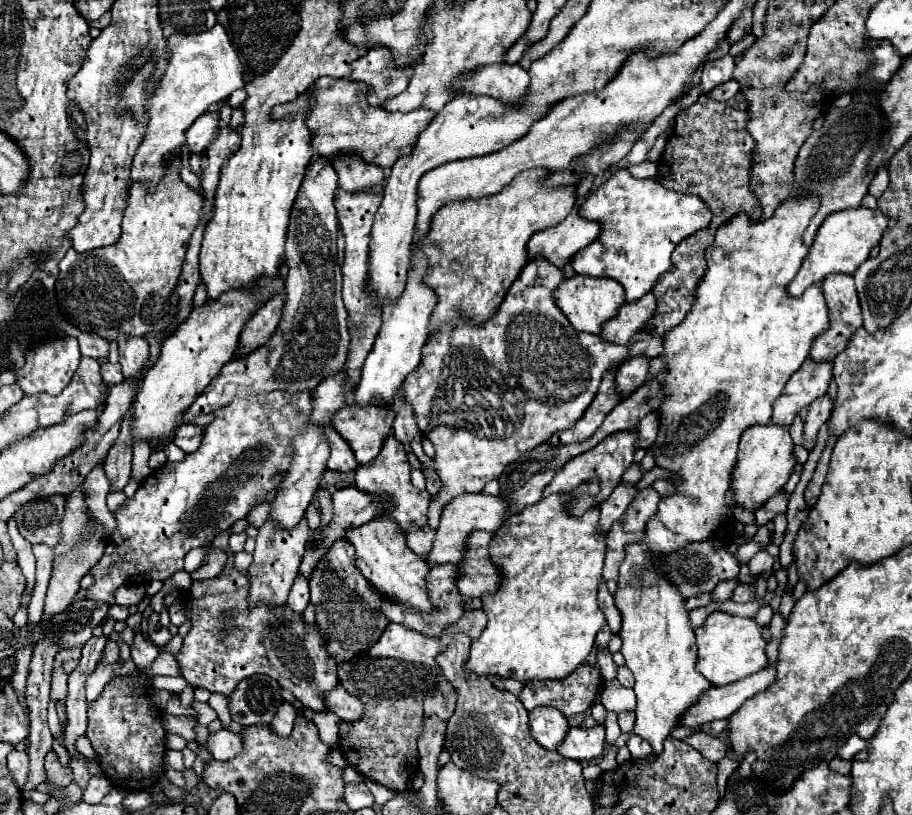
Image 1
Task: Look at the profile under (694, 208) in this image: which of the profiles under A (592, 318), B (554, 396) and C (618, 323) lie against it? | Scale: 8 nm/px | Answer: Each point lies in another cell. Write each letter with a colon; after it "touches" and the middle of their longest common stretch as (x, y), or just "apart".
A: touches (607, 277)
B: touches (573, 266)
C: touches (639, 298)

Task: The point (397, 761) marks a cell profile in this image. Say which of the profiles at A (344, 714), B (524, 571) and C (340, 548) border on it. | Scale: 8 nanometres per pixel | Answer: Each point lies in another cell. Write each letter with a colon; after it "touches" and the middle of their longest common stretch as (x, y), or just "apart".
A: touches (359, 699)
B: touches (485, 624)
C: touches (368, 649)

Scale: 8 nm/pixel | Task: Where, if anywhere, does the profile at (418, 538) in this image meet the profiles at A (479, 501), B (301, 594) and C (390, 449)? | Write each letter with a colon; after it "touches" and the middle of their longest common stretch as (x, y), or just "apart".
A: touches (431, 544)
B: apart
C: touches (416, 526)

